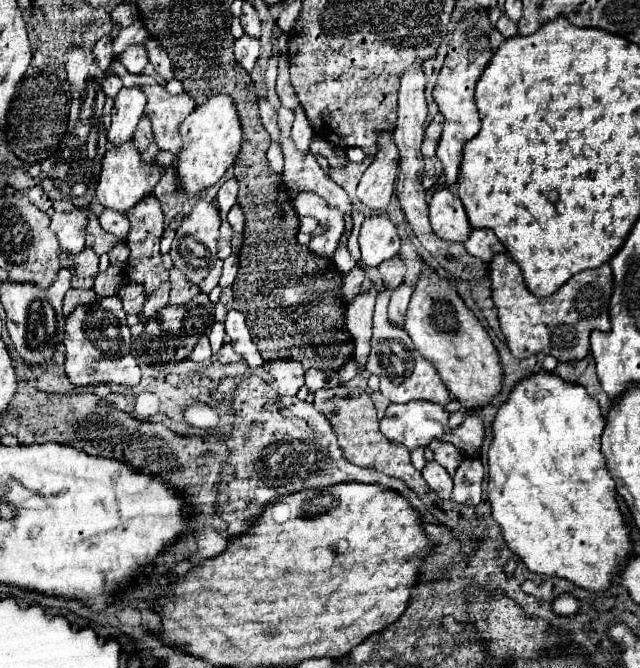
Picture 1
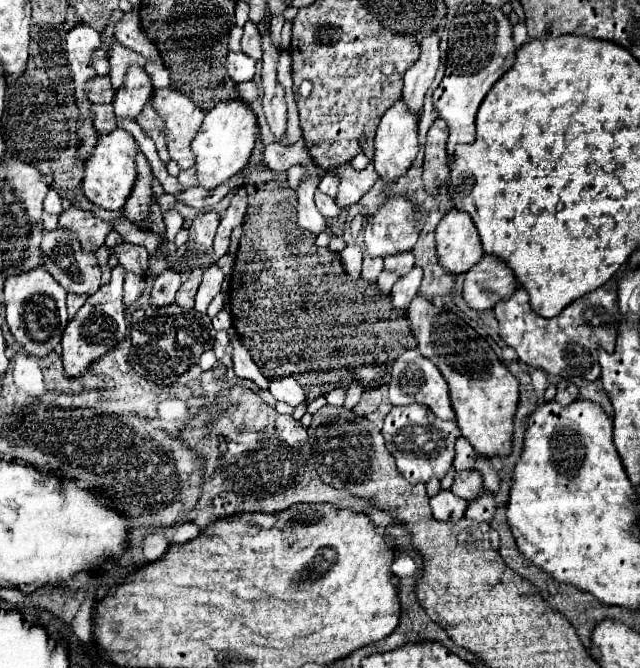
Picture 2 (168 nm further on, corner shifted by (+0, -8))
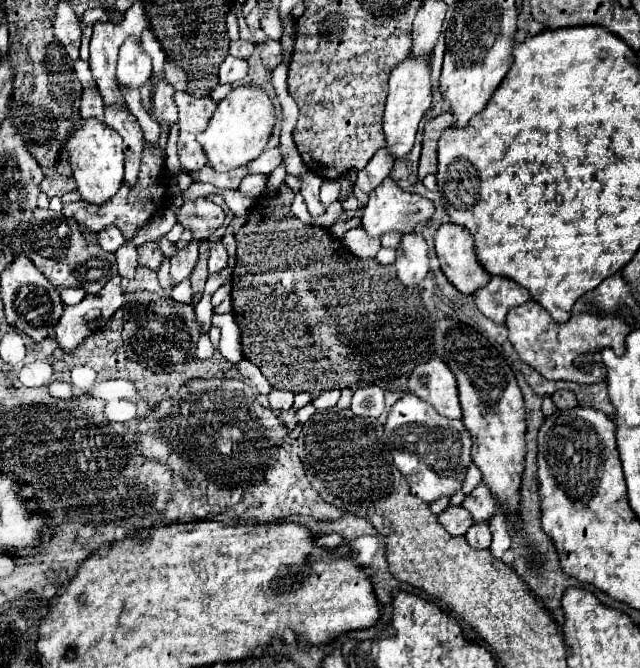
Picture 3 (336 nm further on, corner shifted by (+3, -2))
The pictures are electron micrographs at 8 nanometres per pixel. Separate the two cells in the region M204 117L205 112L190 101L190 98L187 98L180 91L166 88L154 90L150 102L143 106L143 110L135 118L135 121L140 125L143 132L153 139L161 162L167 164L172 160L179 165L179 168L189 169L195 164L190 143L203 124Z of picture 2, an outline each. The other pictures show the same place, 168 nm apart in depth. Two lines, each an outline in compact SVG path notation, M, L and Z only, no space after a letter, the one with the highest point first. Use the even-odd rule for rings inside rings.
M170 88L154 90L150 103L163 121L170 160L179 168L191 168L195 159L190 143L203 124L205 112L186 95Z
M147 102L147 104L143 106L143 110L141 110L139 116L135 118L135 121L140 125L143 132L153 139L161 162L164 164L169 163L170 155L163 133L164 124L150 102Z

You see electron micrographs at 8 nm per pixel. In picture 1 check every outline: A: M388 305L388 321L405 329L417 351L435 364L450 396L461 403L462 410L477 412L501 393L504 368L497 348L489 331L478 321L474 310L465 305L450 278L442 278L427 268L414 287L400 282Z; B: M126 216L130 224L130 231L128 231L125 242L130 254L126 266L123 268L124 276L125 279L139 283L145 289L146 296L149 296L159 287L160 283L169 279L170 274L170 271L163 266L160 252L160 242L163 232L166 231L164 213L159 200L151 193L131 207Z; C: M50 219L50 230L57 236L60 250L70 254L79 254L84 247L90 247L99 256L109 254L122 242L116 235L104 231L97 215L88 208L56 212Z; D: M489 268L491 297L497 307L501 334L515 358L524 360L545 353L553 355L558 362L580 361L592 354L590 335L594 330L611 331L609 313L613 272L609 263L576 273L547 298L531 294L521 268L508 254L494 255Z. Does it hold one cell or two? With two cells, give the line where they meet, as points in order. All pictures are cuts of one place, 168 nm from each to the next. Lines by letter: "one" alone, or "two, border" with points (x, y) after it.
A: two, border (414, 287), (404, 313), (402, 328)
B: one
C: two, border (90, 212), (87, 215), (85, 227), (86, 246)
D: one

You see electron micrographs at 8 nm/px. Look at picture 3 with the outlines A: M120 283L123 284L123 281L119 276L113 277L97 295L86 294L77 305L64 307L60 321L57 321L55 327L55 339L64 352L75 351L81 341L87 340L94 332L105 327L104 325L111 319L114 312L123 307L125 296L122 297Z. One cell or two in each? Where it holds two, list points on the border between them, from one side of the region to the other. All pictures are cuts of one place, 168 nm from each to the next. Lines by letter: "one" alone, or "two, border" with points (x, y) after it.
A: one

